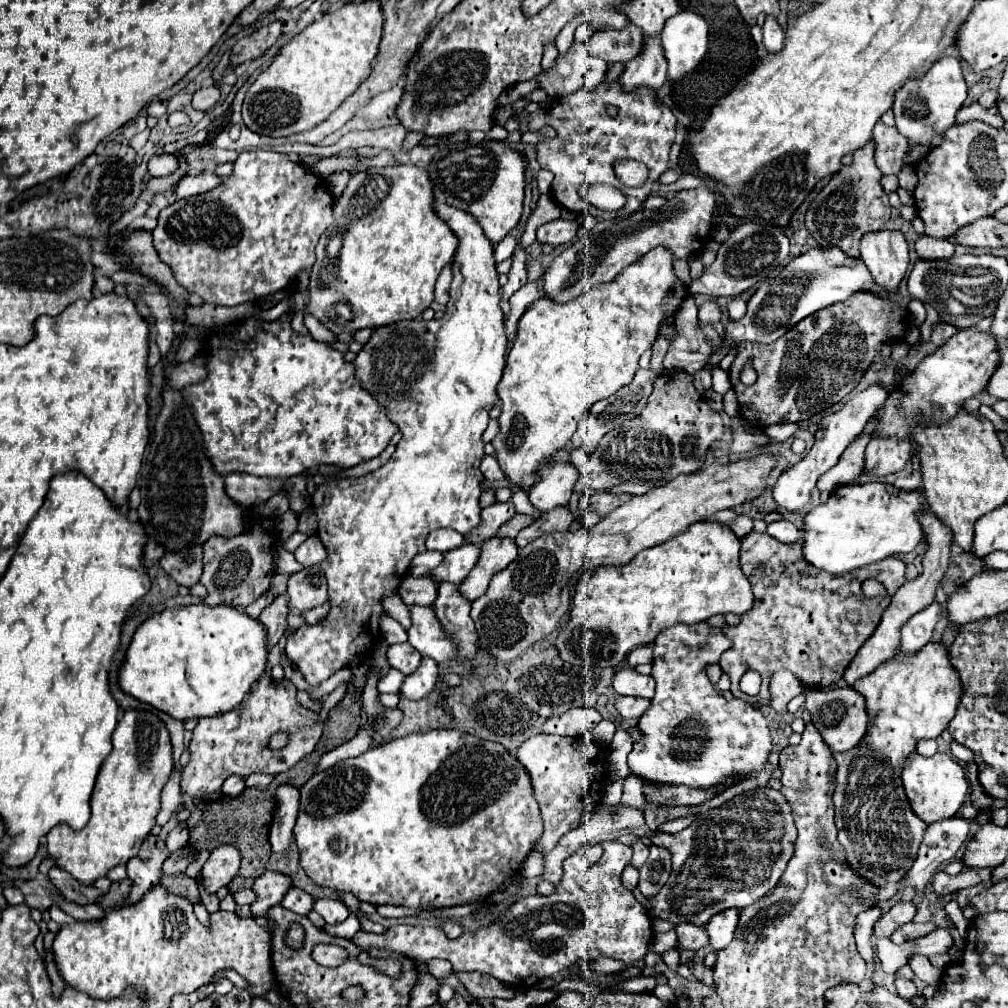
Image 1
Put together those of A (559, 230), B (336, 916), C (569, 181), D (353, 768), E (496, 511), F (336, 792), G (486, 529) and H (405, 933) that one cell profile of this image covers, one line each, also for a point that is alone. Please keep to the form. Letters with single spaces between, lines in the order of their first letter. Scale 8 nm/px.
A
B
C
D F
E G
H

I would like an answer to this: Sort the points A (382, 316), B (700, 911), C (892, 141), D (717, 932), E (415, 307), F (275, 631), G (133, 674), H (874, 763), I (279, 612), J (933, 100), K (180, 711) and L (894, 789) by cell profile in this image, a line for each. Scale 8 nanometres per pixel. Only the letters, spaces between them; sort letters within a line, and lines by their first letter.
A E
B
C
D
F I
G K
H L
J

